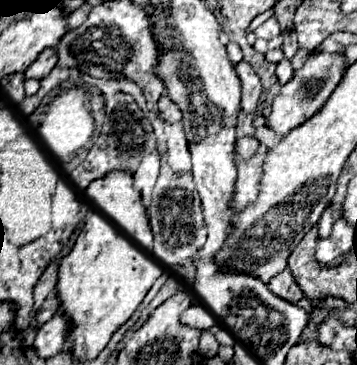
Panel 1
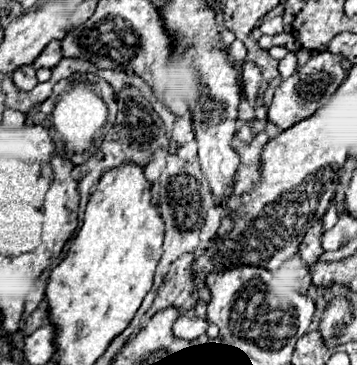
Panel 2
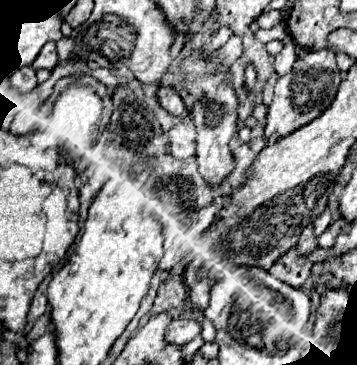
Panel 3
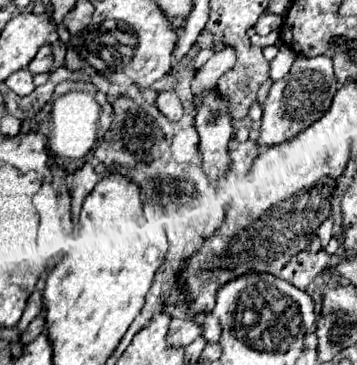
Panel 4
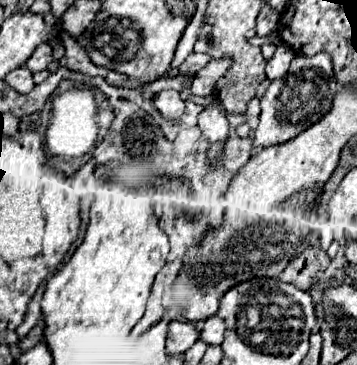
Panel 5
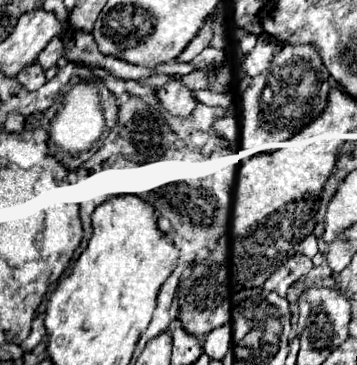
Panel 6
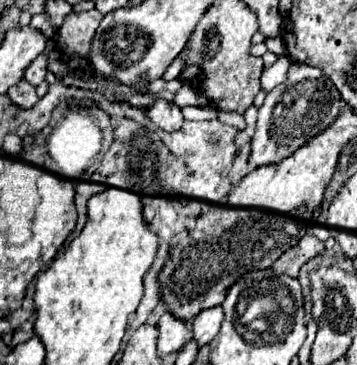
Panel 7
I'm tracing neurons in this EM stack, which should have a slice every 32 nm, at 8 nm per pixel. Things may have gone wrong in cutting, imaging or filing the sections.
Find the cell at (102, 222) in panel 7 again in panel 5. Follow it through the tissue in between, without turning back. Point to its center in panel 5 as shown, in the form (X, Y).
(87, 312)

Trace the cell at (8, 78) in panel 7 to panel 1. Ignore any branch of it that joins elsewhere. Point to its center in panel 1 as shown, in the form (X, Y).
(21, 43)

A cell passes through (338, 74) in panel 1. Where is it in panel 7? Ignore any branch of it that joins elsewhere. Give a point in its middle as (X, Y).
(297, 111)

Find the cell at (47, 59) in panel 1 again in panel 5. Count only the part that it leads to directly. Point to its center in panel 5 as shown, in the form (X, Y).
(42, 57)

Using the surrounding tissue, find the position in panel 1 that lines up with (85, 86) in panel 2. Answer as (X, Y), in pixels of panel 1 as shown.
(73, 98)

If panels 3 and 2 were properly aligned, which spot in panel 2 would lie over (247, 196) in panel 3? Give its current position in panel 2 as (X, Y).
(251, 198)

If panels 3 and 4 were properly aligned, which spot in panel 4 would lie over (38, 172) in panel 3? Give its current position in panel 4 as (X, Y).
(28, 169)

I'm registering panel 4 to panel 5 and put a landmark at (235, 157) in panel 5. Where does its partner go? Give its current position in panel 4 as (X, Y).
(236, 161)

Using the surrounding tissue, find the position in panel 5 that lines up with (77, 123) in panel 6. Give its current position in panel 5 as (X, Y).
(72, 129)

